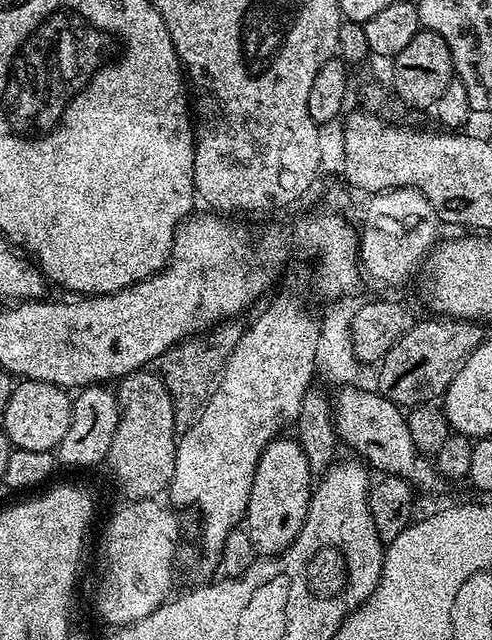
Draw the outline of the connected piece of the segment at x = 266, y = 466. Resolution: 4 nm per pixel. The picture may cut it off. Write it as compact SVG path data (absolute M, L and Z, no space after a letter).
M276 439L267 446L264 454L260 454L244 517L244 531L252 538L252 546L259 557L277 556L293 542L296 534L300 534L310 505L310 476L310 463L297 439Z

